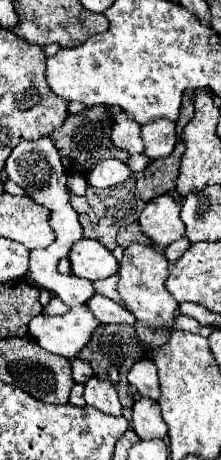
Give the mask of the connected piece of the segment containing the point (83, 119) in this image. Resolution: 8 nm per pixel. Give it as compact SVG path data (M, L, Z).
M96 105L92 109L86 109L78 115L68 115L66 121L62 123L60 129L56 129L54 133L50 133L48 137L54 141L60 159L62 159L62 167L70 173L80 173L84 177L88 177L88 173L104 159L118 159L118 161L128 161L128 153L114 147L114 143L110 141L110 129L112 129L112 121L108 115L108 109L102 105Z

